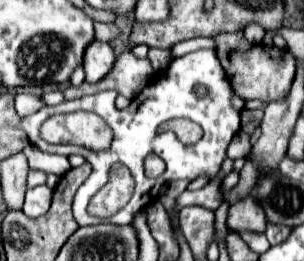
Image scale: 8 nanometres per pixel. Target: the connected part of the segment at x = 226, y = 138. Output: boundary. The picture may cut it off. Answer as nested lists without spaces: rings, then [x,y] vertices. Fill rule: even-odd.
[[[197,50],[197,52],[185,54],[185,56],[177,58],[177,60],[173,60],[171,66],[167,68],[167,72],[161,74],[155,82],[151,82],[151,86],[147,86],[139,94],[139,98],[133,100],[131,106],[125,108],[125,110],[117,110],[115,108],[115,98],[117,98],[117,92],[97,92],[93,96],[85,96],[85,98],[77,98],[77,100],[65,100],[63,104],[57,104],[57,106],[43,106],[35,114],[25,116],[21,120],[21,126],[27,132],[31,144],[35,144],[39,150],[55,152],[55,154],[63,154],[63,156],[81,154],[91,164],[93,172],[81,185],[77,196],[75,196],[75,202],[73,202],[73,214],[75,214],[75,220],[77,220],[79,226],[97,224],[97,218],[87,214],[87,202],[107,182],[109,168],[115,162],[121,162],[121,164],[125,164],[131,170],[131,176],[135,180],[135,192],[133,192],[133,198],[129,200],[129,204],[123,210],[119,210],[119,214],[111,216],[105,222],[127,224],[127,220],[133,220],[133,216],[141,208],[145,208],[147,204],[151,204],[159,196],[159,190],[161,190],[163,182],[169,182],[169,180],[189,180],[191,182],[191,180],[195,180],[199,176],[205,176],[207,180],[215,180],[219,170],[221,170],[221,164],[223,164],[223,160],[227,156],[225,154],[227,146],[229,146],[229,142],[233,140],[233,136],[241,128],[239,112],[231,108],[231,100],[229,100],[231,98],[231,82],[225,76],[225,70],[221,68],[221,64],[217,60],[215,50]],[[195,84],[205,84],[209,94],[205,98],[197,98],[193,94],[193,86]],[[75,110],[95,112],[111,126],[111,130],[115,132],[115,138],[113,138],[113,144],[111,144],[109,150],[91,152],[91,150],[79,148],[79,146],[73,146],[73,144],[47,144],[39,136],[39,128],[49,116],[53,116],[53,114],[69,114],[69,112],[75,112]],[[171,118],[189,118],[191,122],[197,122],[203,128],[203,138],[197,144],[185,146],[185,144],[179,142],[179,138],[175,134],[169,134],[169,132],[159,134],[157,132],[159,126],[163,122],[171,120]],[[151,152],[157,154],[157,156],[163,156],[163,160],[167,164],[167,170],[155,180],[147,178],[145,170],[143,170],[143,160]]]

